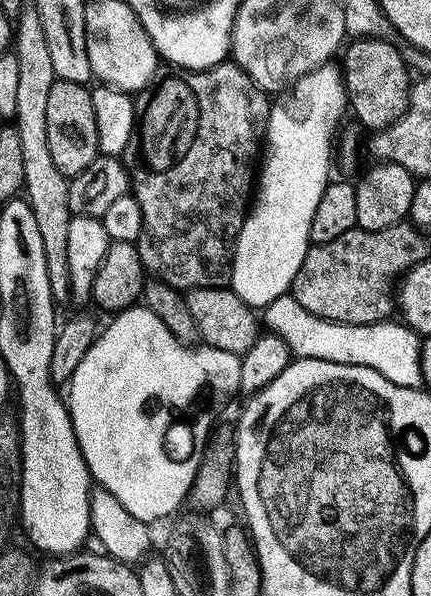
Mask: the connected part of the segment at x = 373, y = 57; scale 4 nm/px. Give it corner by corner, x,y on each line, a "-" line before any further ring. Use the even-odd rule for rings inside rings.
358,37
343,46
342,76
348,91
350,113
368,131
388,129
408,110
410,66
405,54
384,37

